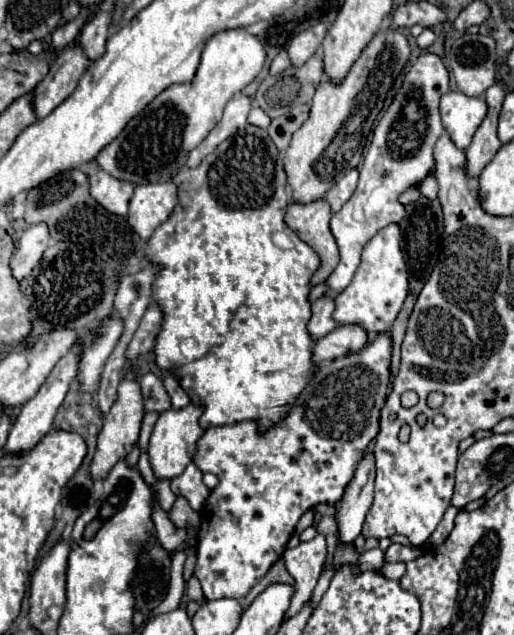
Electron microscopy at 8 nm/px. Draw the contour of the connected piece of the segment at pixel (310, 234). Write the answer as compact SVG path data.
M325 199L307 203L307 205L291 203L287 207L285 225L291 231L295 231L301 241L305 241L309 247L313 247L321 259L321 265L311 279L311 285L323 283L339 263L339 251L337 251L337 243L331 235L329 221L331 221L331 209Z

